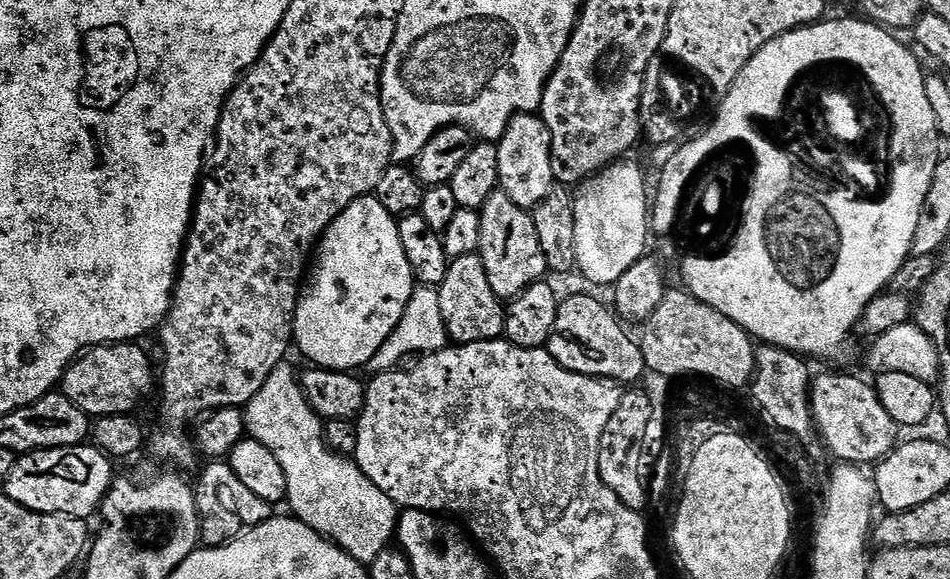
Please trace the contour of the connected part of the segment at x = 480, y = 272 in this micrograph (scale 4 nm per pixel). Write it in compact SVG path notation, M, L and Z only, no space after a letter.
M480 255L451 261L446 270L446 278L442 278L438 287L438 306L442 309L442 322L453 345L499 340L504 336L506 304L498 298L498 294L494 294Z

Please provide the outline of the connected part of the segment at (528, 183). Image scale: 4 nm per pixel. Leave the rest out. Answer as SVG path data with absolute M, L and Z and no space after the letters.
M536 114L515 116L508 124L506 134L496 144L498 150L499 191L510 194L518 206L535 210L556 184L552 165L552 143L546 122Z

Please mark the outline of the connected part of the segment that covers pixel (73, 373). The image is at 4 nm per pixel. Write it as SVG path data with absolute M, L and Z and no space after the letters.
M125 342L89 348L68 365L58 385L59 391L89 418L135 413L135 408L152 392L152 364L140 346L136 342Z

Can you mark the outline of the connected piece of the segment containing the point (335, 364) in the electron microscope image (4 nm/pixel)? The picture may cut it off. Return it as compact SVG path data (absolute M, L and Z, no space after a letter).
M375 195L364 196L361 200L354 201L320 237L318 255L315 257L307 284L299 293L296 302L295 347L300 347L301 354L312 360L308 362L317 368L329 368L335 372L363 369L372 361L374 354L382 350L382 342L390 338L402 314L406 314L406 306L412 297L414 277L410 270L410 262L406 258L406 250L402 246L402 238L398 234L397 217L391 216L382 207L382 202L378 202Z

